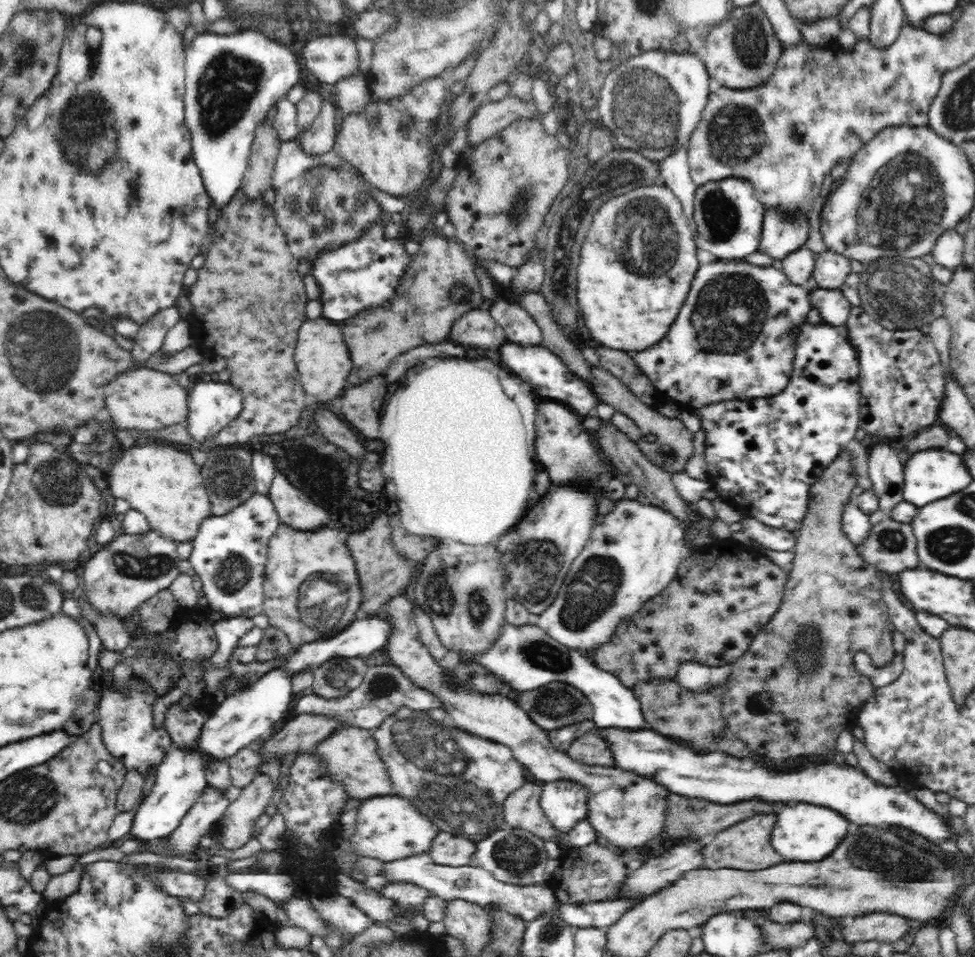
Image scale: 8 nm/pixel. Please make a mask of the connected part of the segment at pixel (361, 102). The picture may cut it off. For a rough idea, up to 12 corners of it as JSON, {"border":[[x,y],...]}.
{"border":[[350,76],[332,87],[336,108],[347,116],[372,101],[369,79]]}

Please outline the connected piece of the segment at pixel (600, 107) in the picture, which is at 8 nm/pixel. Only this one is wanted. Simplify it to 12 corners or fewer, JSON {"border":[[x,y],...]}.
{"border":[[650,50],[608,74],[596,125],[661,161],[715,87],[696,54]]}

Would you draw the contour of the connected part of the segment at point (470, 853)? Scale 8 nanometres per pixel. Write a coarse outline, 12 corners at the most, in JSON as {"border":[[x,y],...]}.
{"border":[[444,831],[428,850],[436,864],[468,866],[476,844]]}

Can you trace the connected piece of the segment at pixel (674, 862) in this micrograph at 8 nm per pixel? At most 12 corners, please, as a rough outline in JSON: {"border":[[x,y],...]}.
{"border":[[684,841],[627,869],[618,899],[640,900],[703,866],[703,842]]}

